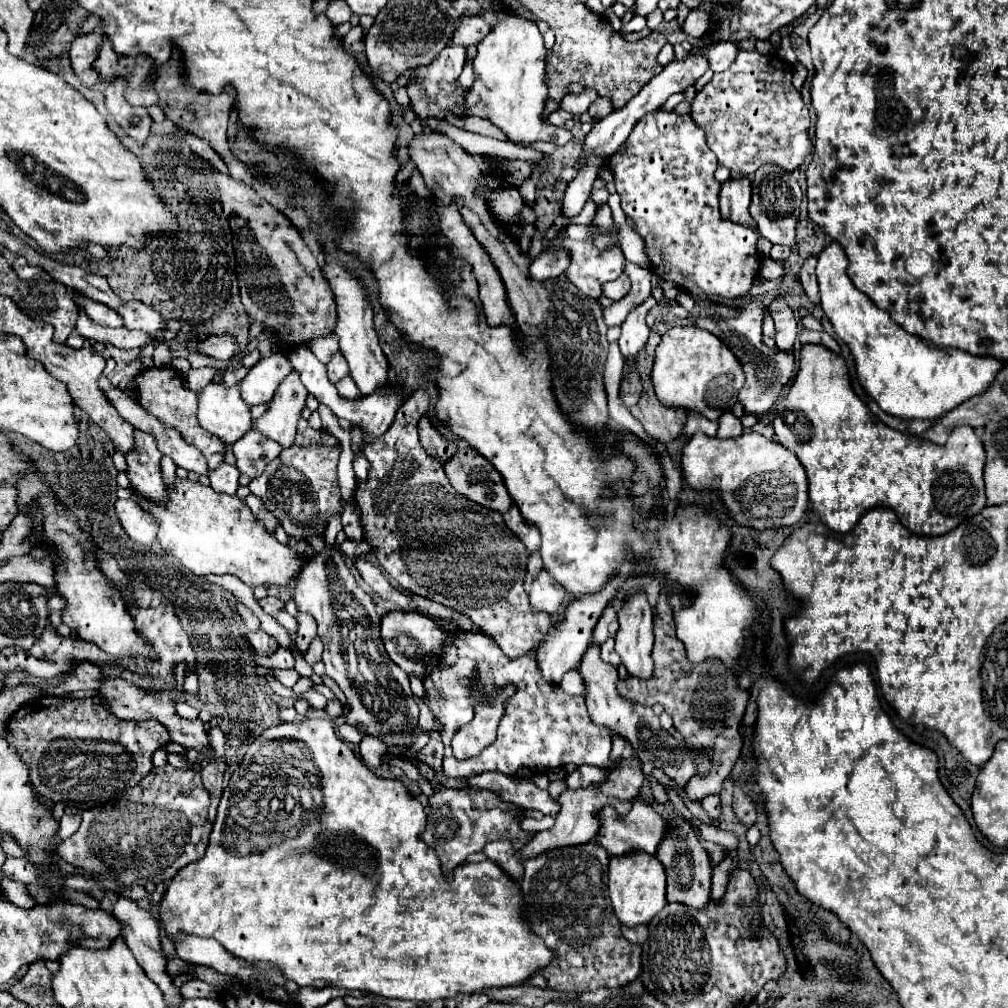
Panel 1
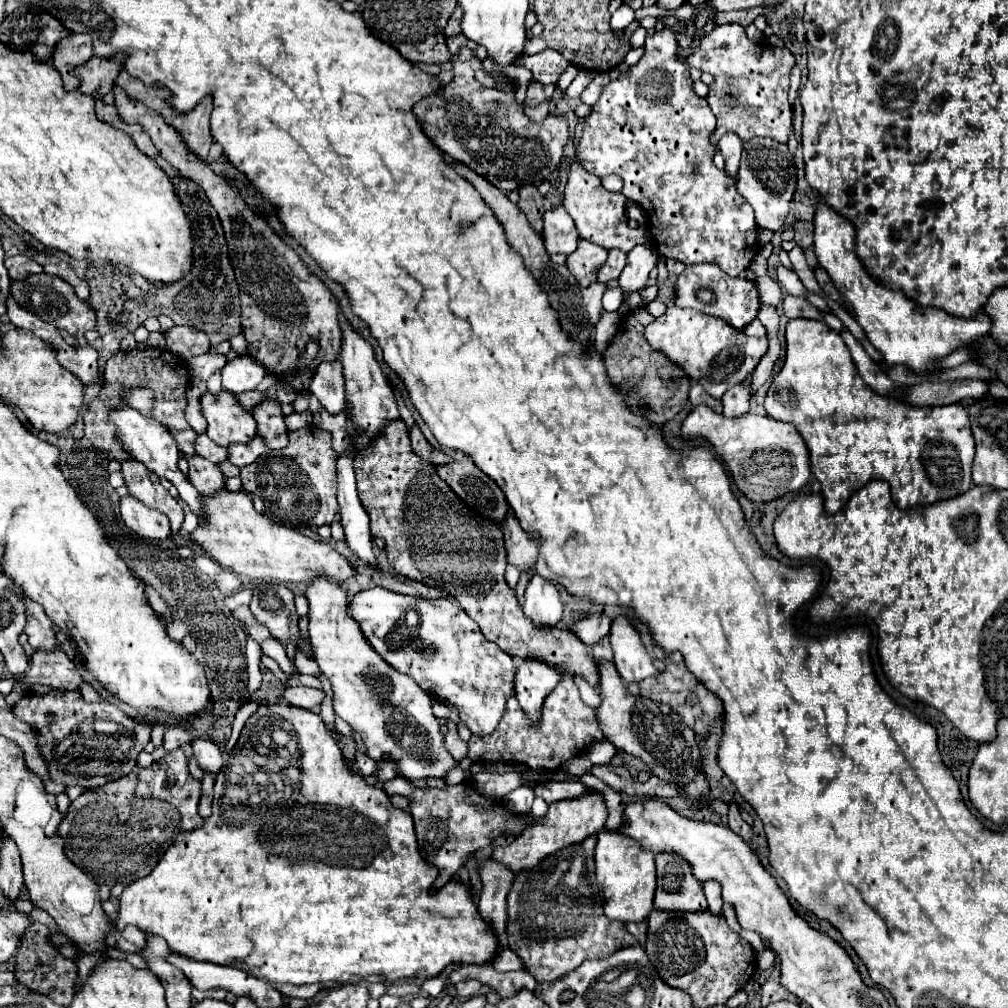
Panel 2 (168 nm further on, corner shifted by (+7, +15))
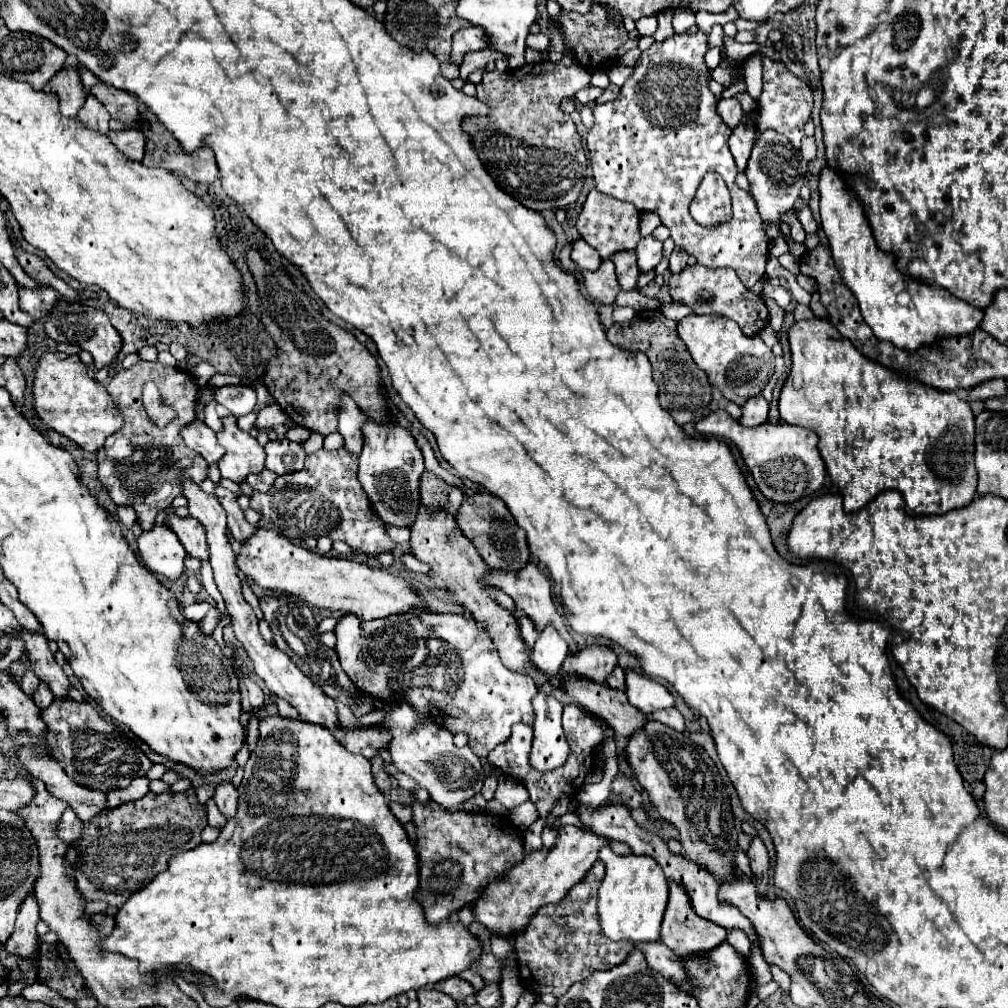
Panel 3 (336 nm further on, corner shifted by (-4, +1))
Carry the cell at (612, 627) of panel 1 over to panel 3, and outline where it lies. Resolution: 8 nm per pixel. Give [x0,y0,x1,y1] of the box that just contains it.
[562,644,618,682]

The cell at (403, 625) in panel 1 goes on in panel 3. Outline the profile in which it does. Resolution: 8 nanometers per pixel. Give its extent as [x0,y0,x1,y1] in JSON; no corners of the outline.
[336,610,538,756]

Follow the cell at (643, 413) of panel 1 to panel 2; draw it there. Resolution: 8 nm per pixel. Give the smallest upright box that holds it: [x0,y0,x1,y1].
[605,306,691,424]

